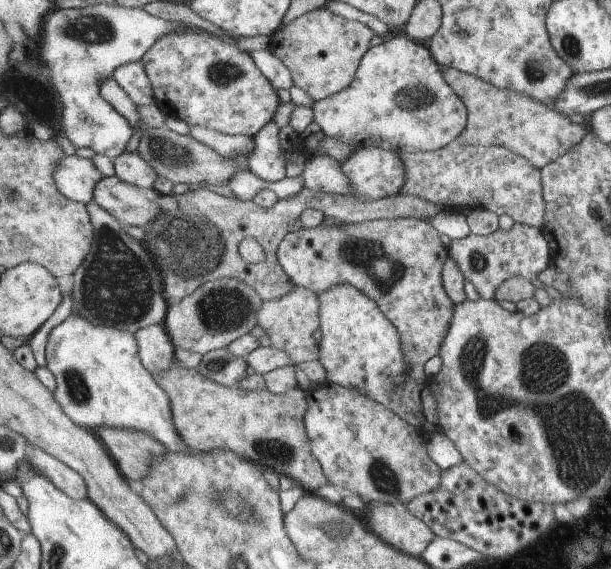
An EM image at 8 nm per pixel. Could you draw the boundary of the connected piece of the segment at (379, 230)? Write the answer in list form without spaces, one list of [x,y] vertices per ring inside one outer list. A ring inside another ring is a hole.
[[[382,219],[347,223],[343,228],[304,228],[288,233],[280,243],[277,255],[296,286],[309,288],[318,294],[333,289],[334,285],[354,285],[370,295],[398,327],[410,374],[415,381],[425,383],[428,378],[424,375],[424,364],[440,354],[456,305],[446,292],[443,282],[449,247],[442,242],[440,233],[432,223],[422,219]]]

